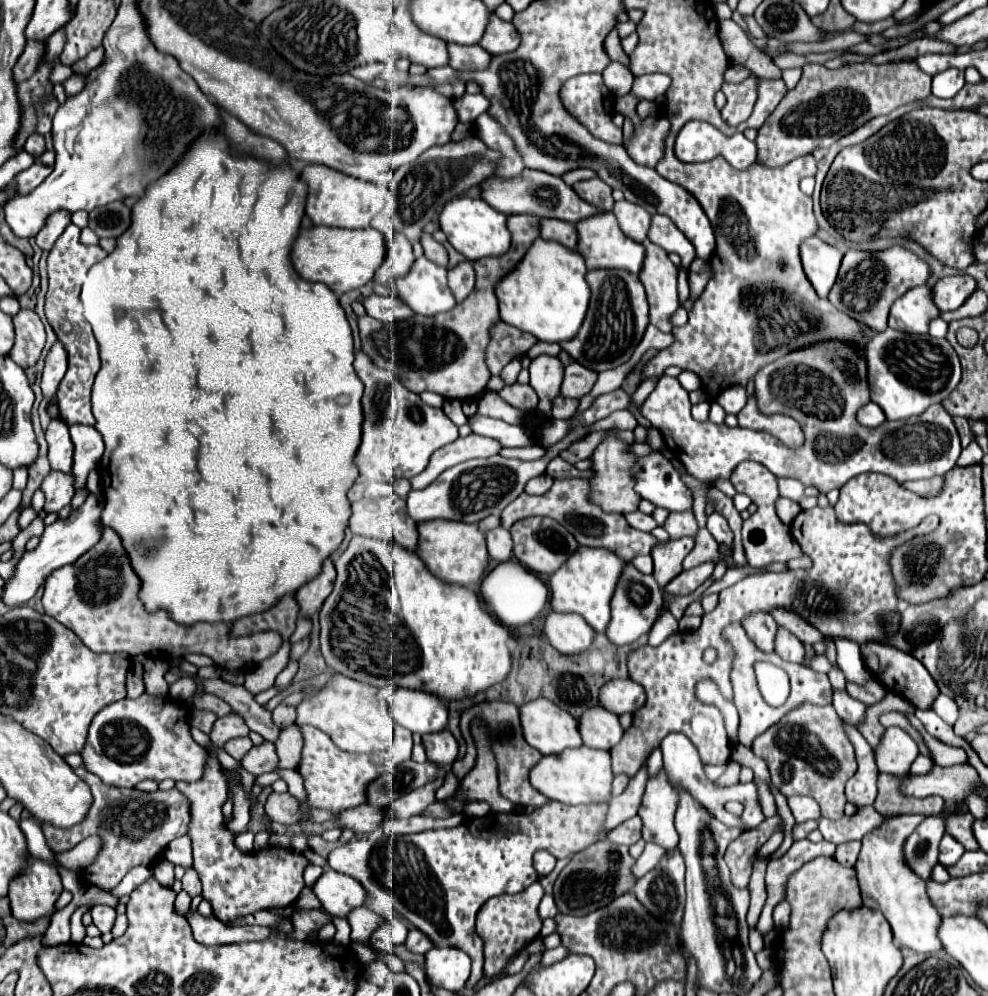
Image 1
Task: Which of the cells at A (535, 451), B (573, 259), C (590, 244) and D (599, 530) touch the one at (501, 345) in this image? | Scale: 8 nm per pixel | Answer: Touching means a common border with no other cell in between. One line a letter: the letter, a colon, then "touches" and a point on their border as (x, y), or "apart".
A: apart
B: touches (519, 329)
C: apart
D: apart

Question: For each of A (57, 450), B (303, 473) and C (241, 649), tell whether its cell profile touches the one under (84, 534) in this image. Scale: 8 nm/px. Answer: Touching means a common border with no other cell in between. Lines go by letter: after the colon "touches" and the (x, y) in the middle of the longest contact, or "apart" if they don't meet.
A: apart
B: touches (100, 511)
C: touches (75, 560)

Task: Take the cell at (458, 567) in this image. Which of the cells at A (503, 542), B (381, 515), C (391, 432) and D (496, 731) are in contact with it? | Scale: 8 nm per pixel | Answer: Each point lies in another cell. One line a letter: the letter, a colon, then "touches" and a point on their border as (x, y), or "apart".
A: touches (487, 548)
B: touches (417, 538)
C: apart
D: apart

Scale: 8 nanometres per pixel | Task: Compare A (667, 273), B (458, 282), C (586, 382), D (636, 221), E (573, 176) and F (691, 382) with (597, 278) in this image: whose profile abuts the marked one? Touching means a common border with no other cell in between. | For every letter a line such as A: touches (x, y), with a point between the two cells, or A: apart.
A: touches (646, 297)
B: apart
C: touches (586, 366)
D: apart
E: apart
F: apart

